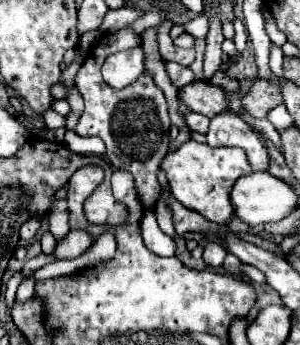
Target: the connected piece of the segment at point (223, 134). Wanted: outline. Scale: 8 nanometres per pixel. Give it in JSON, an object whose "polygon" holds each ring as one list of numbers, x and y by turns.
{"polygon":[[223,110,213,116,207,132,207,144,209,146,239,146,245,150,251,168,267,170,269,168,269,154,267,148,257,138,259,134,249,128,237,112]]}

